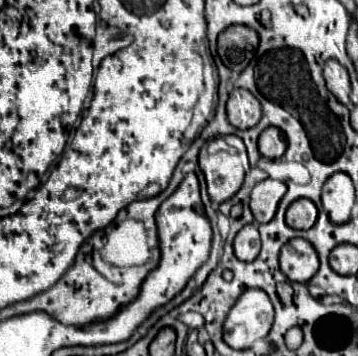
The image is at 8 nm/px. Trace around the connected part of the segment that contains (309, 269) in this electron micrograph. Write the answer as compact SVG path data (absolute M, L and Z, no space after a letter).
M290 239L280 251L280 269L290 281L308 283L318 271L316 249L306 239Z

